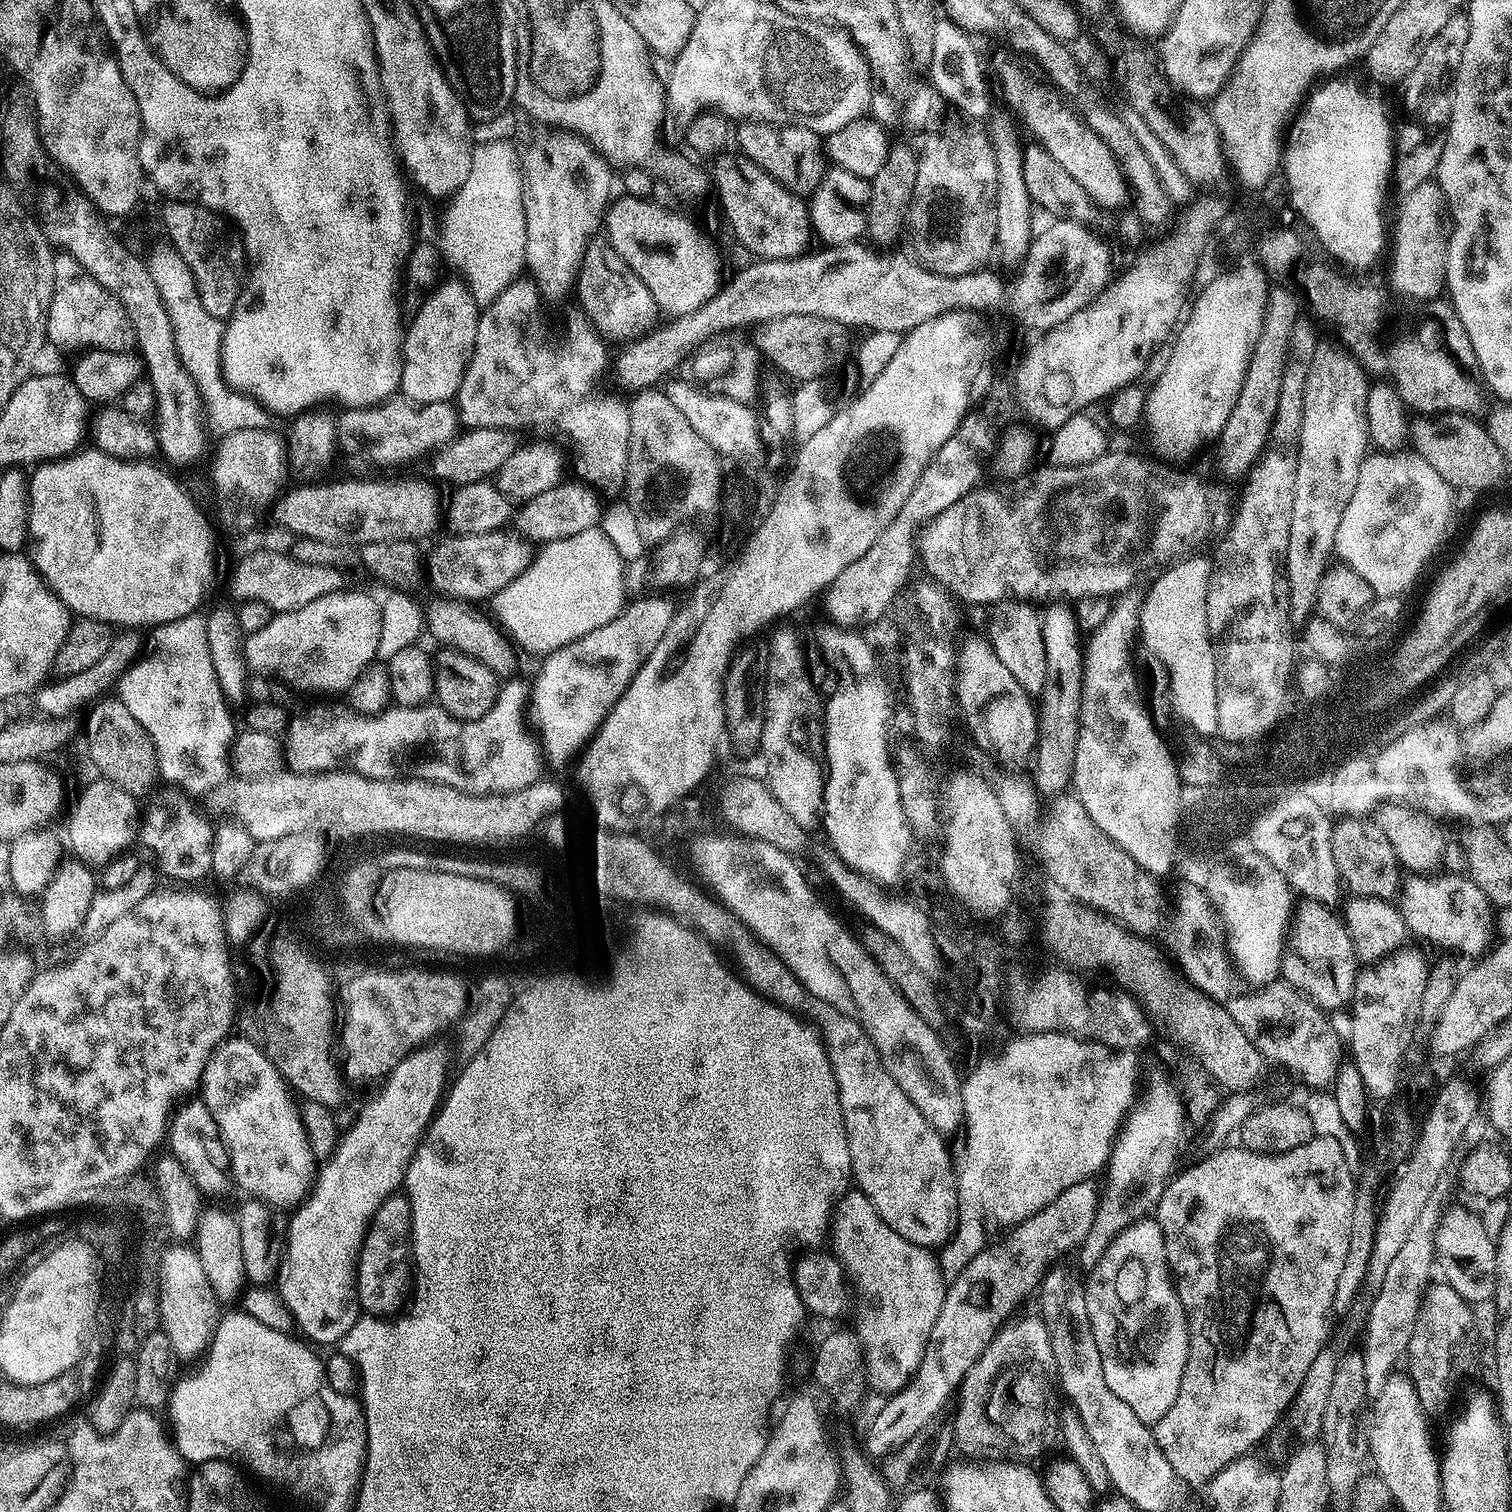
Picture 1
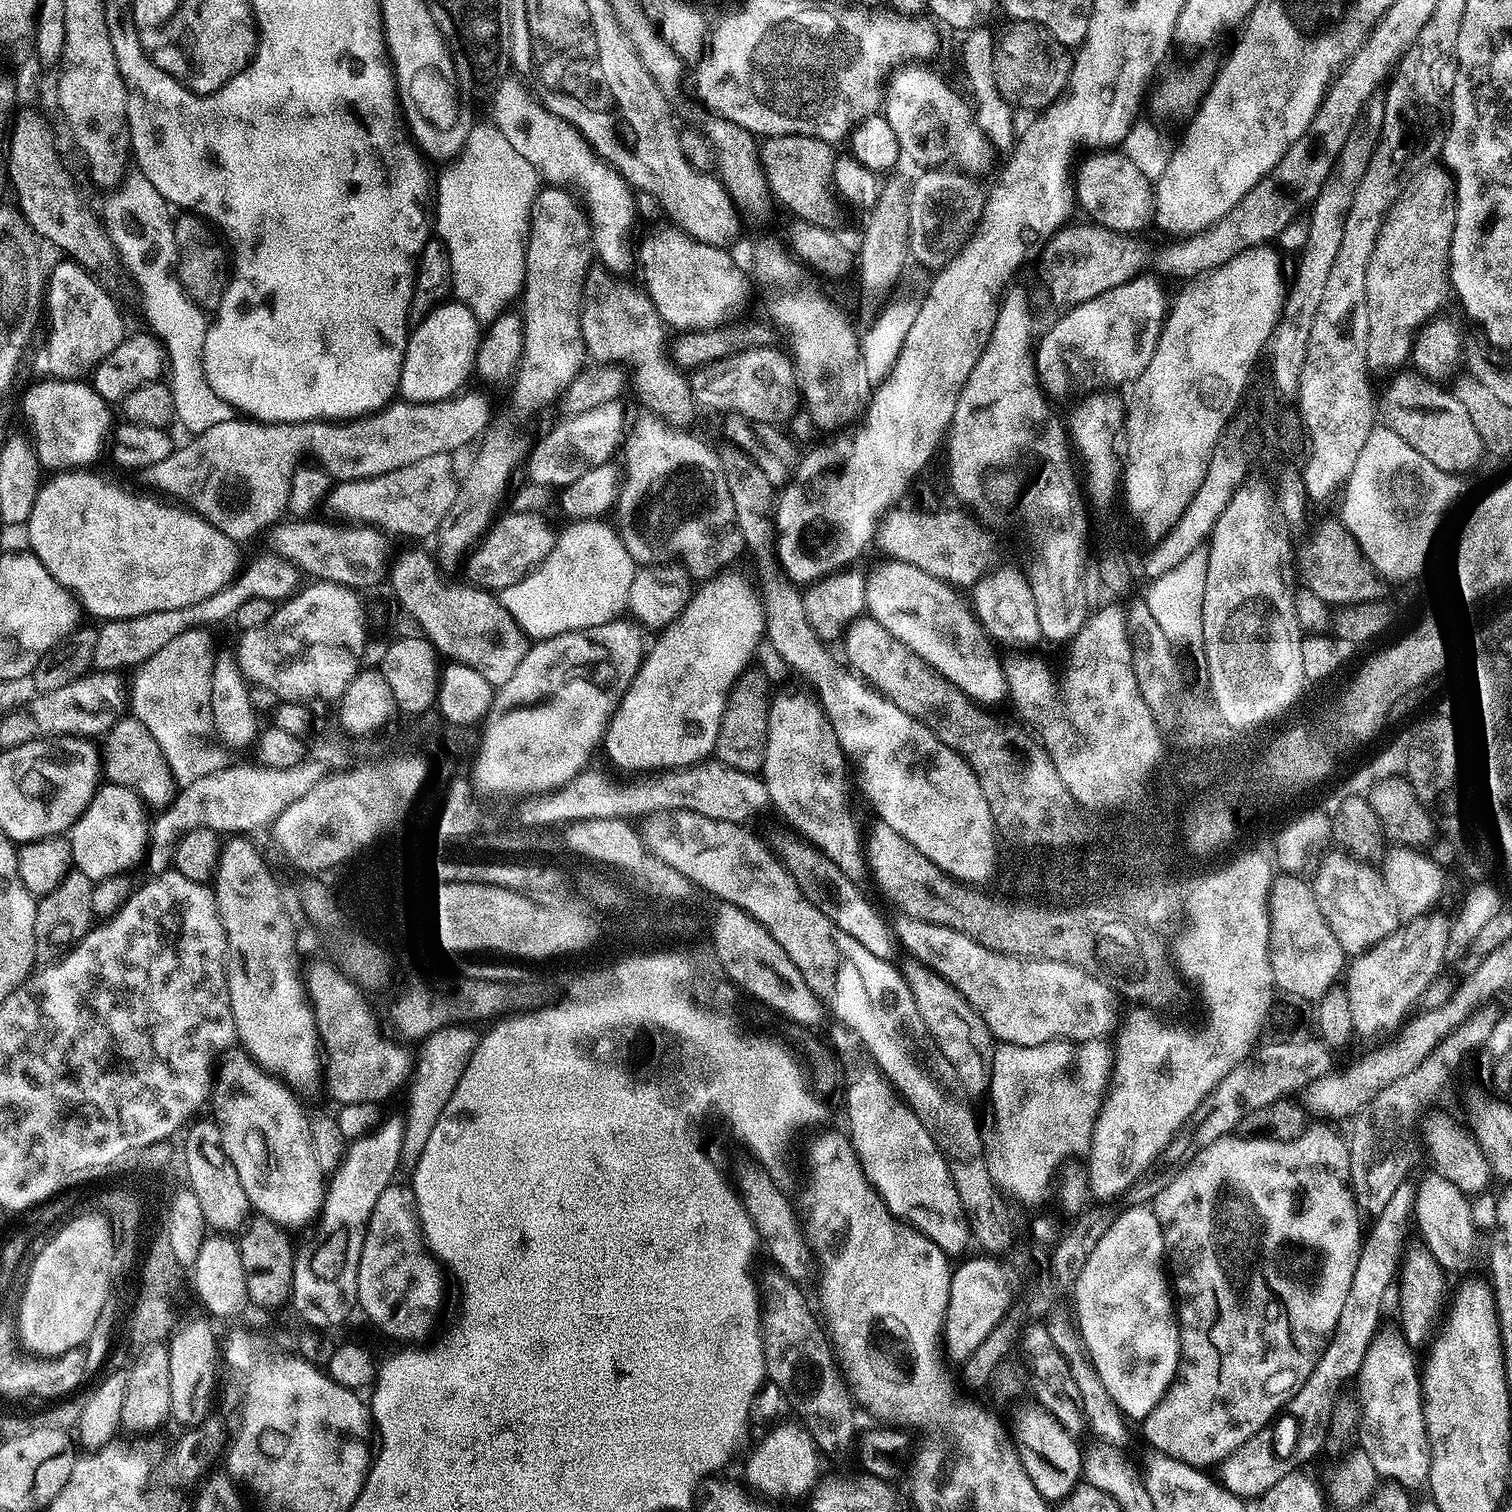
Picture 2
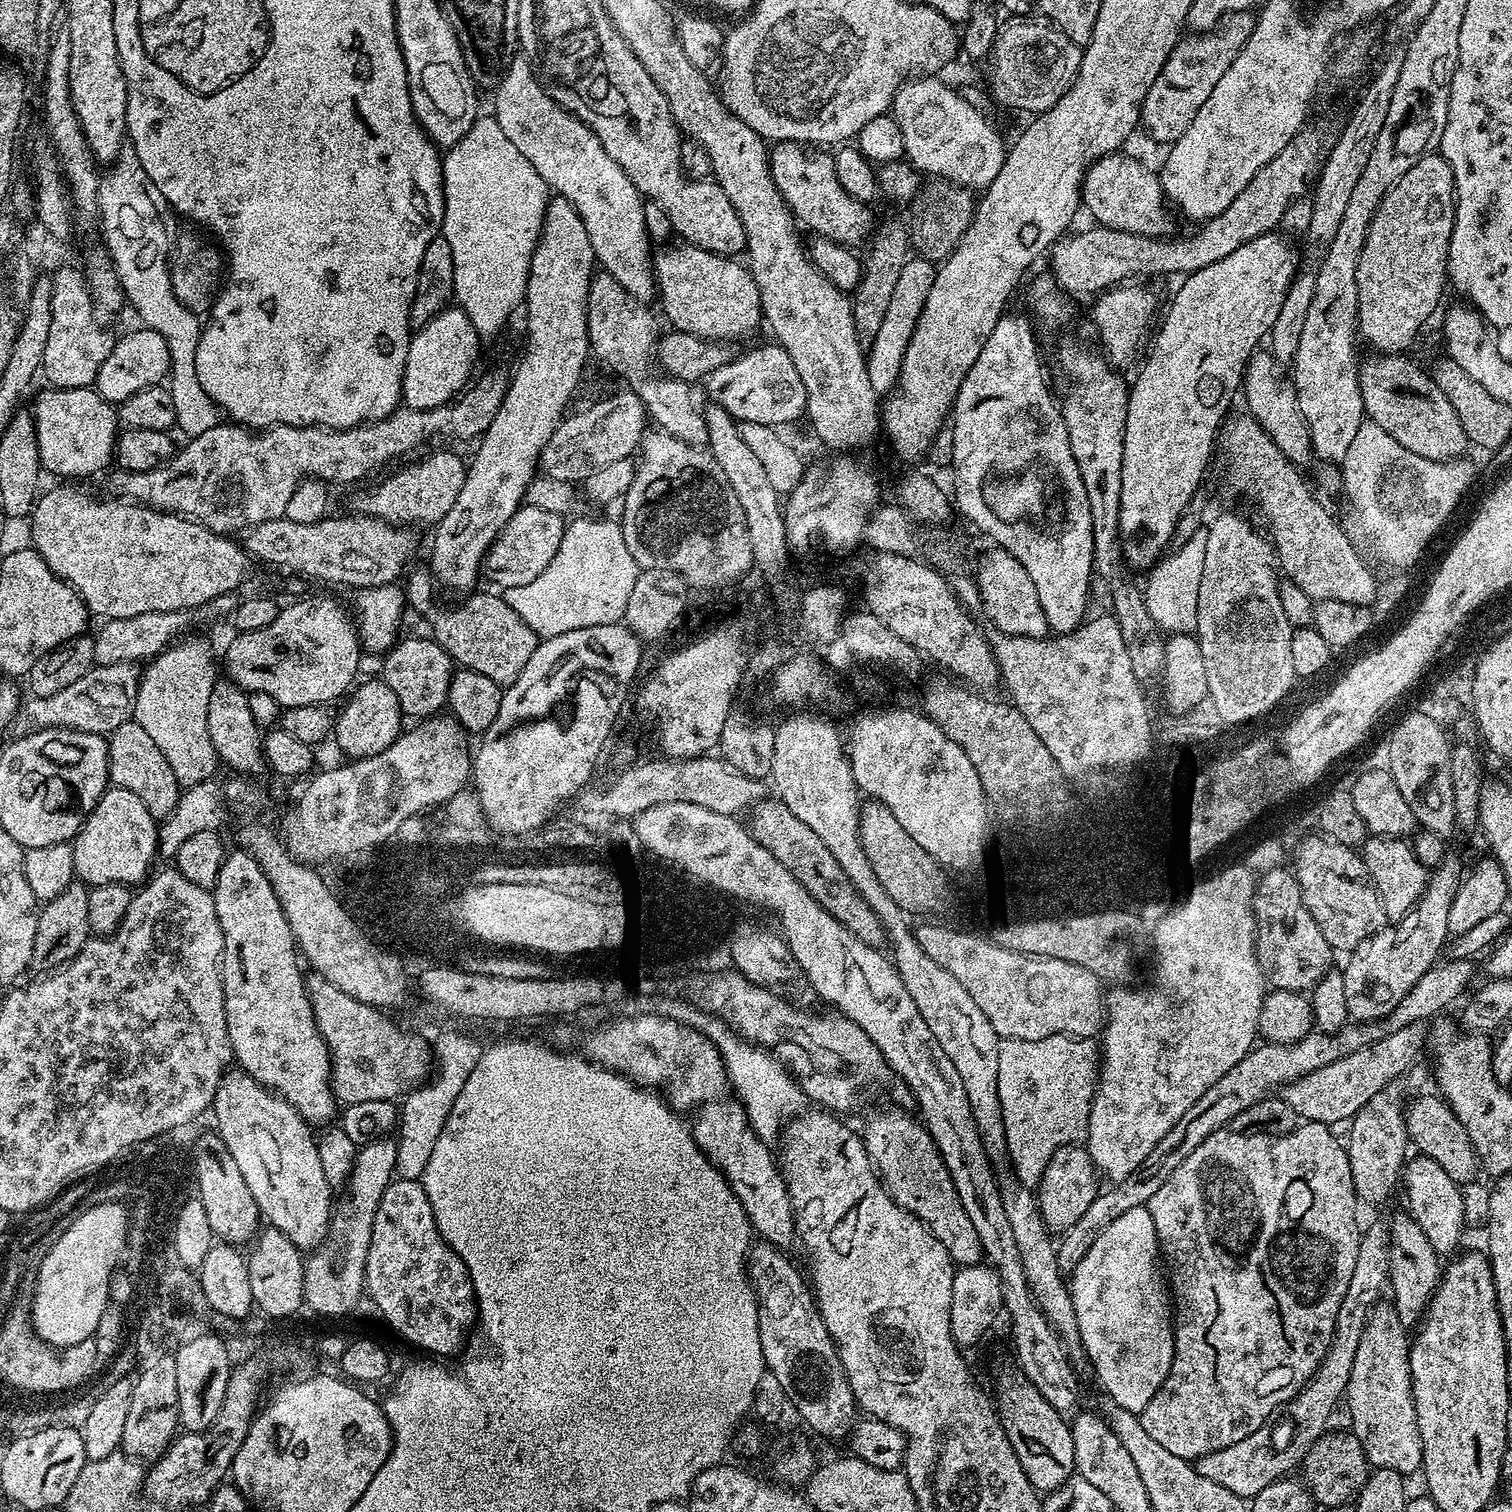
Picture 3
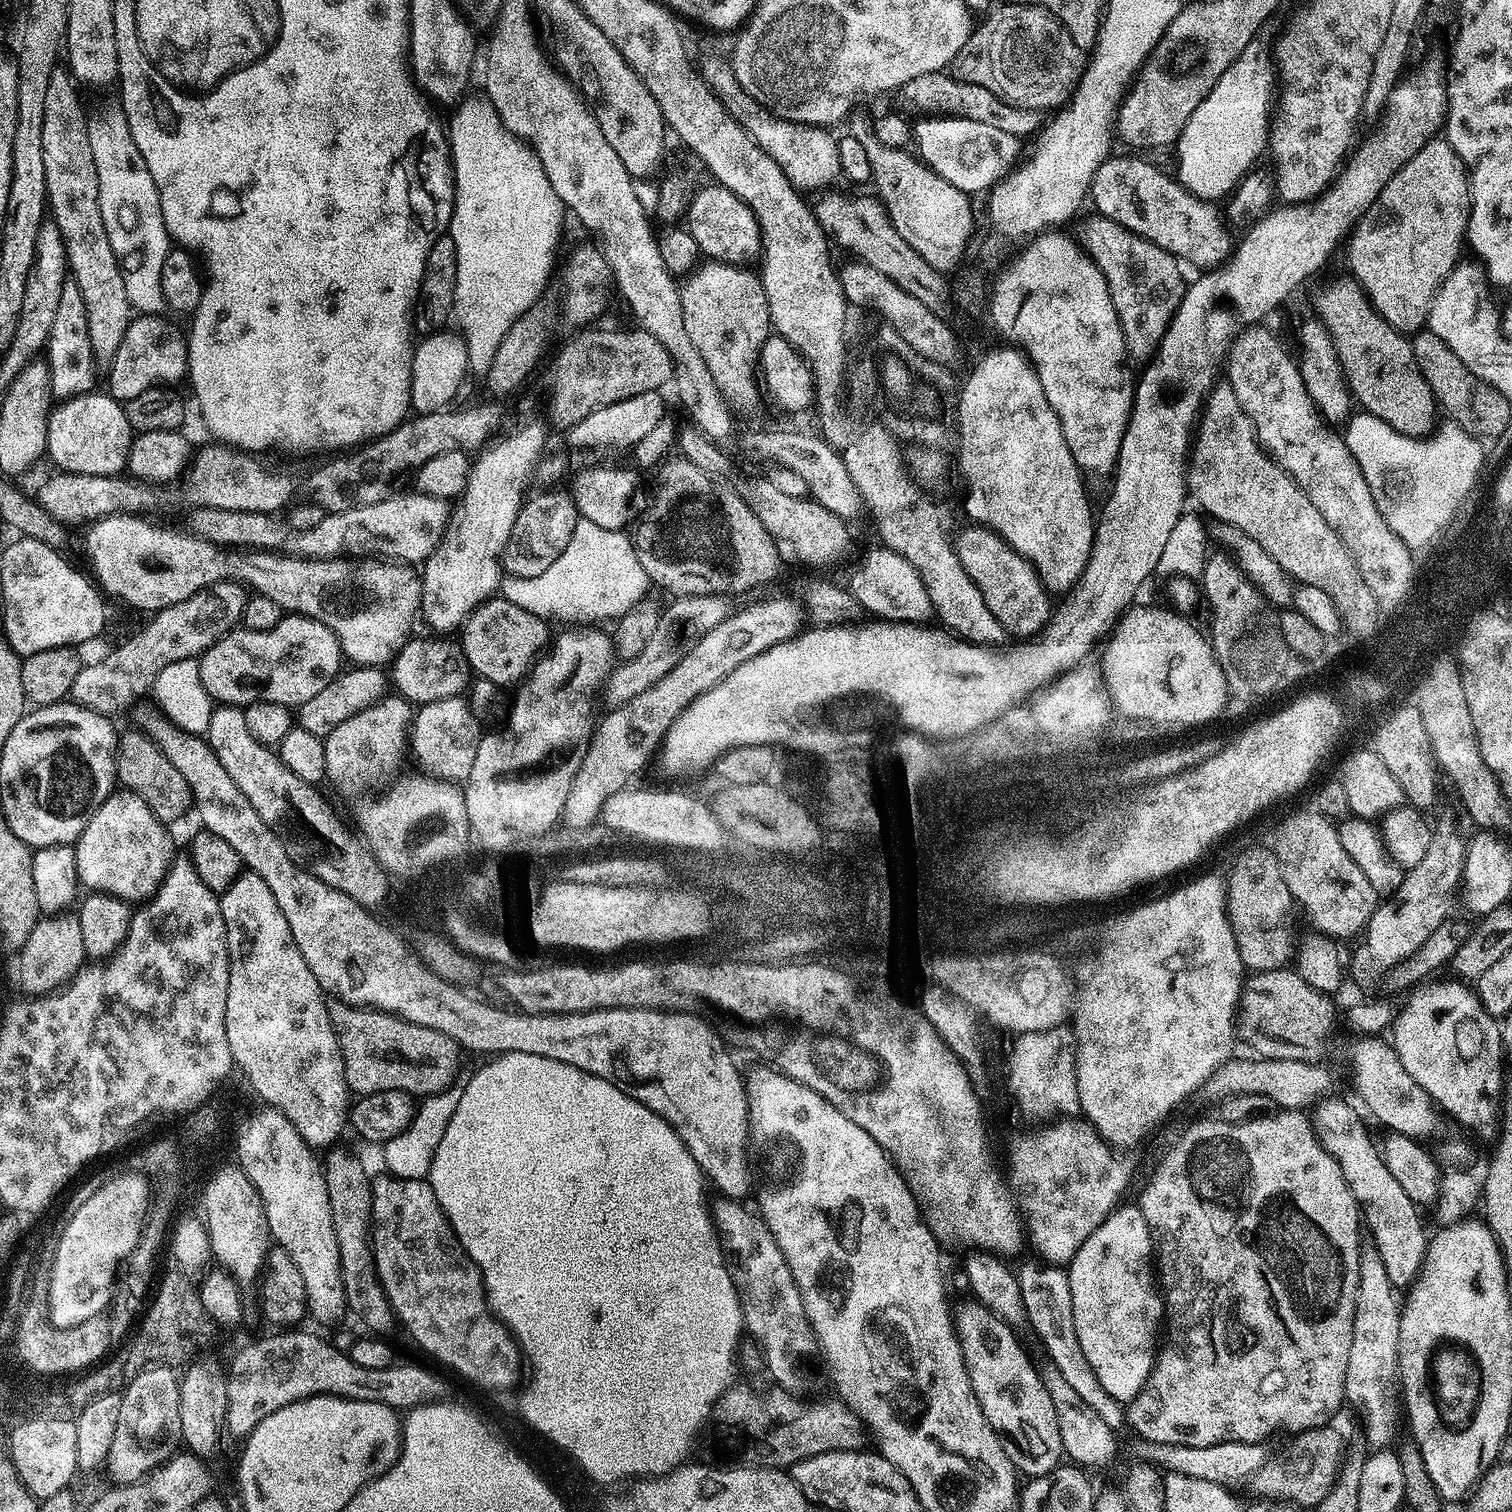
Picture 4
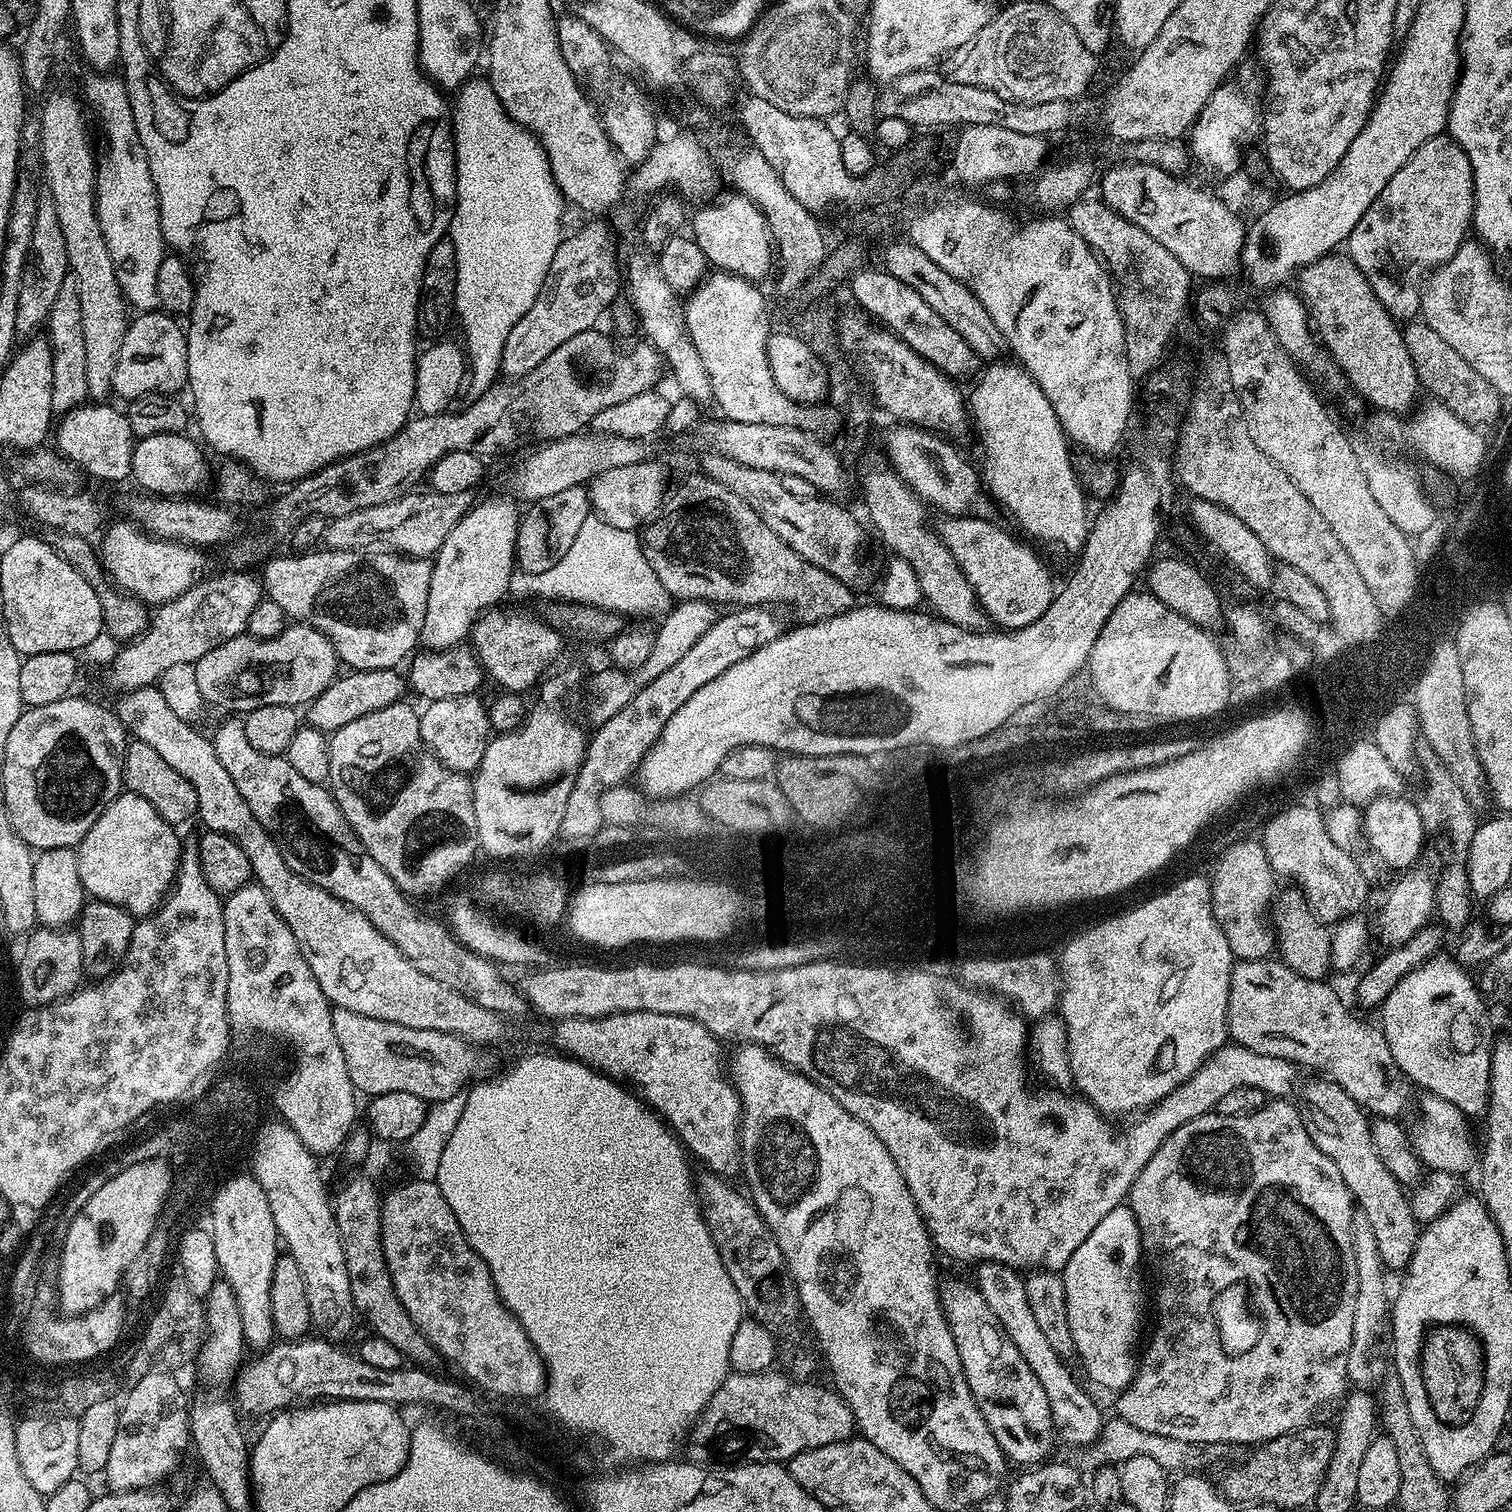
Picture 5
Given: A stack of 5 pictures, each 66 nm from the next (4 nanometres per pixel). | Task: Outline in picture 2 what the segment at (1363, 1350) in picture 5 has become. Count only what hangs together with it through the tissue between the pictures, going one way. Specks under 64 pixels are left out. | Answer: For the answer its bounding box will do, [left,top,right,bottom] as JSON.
[1358,1330,1430,1490]

